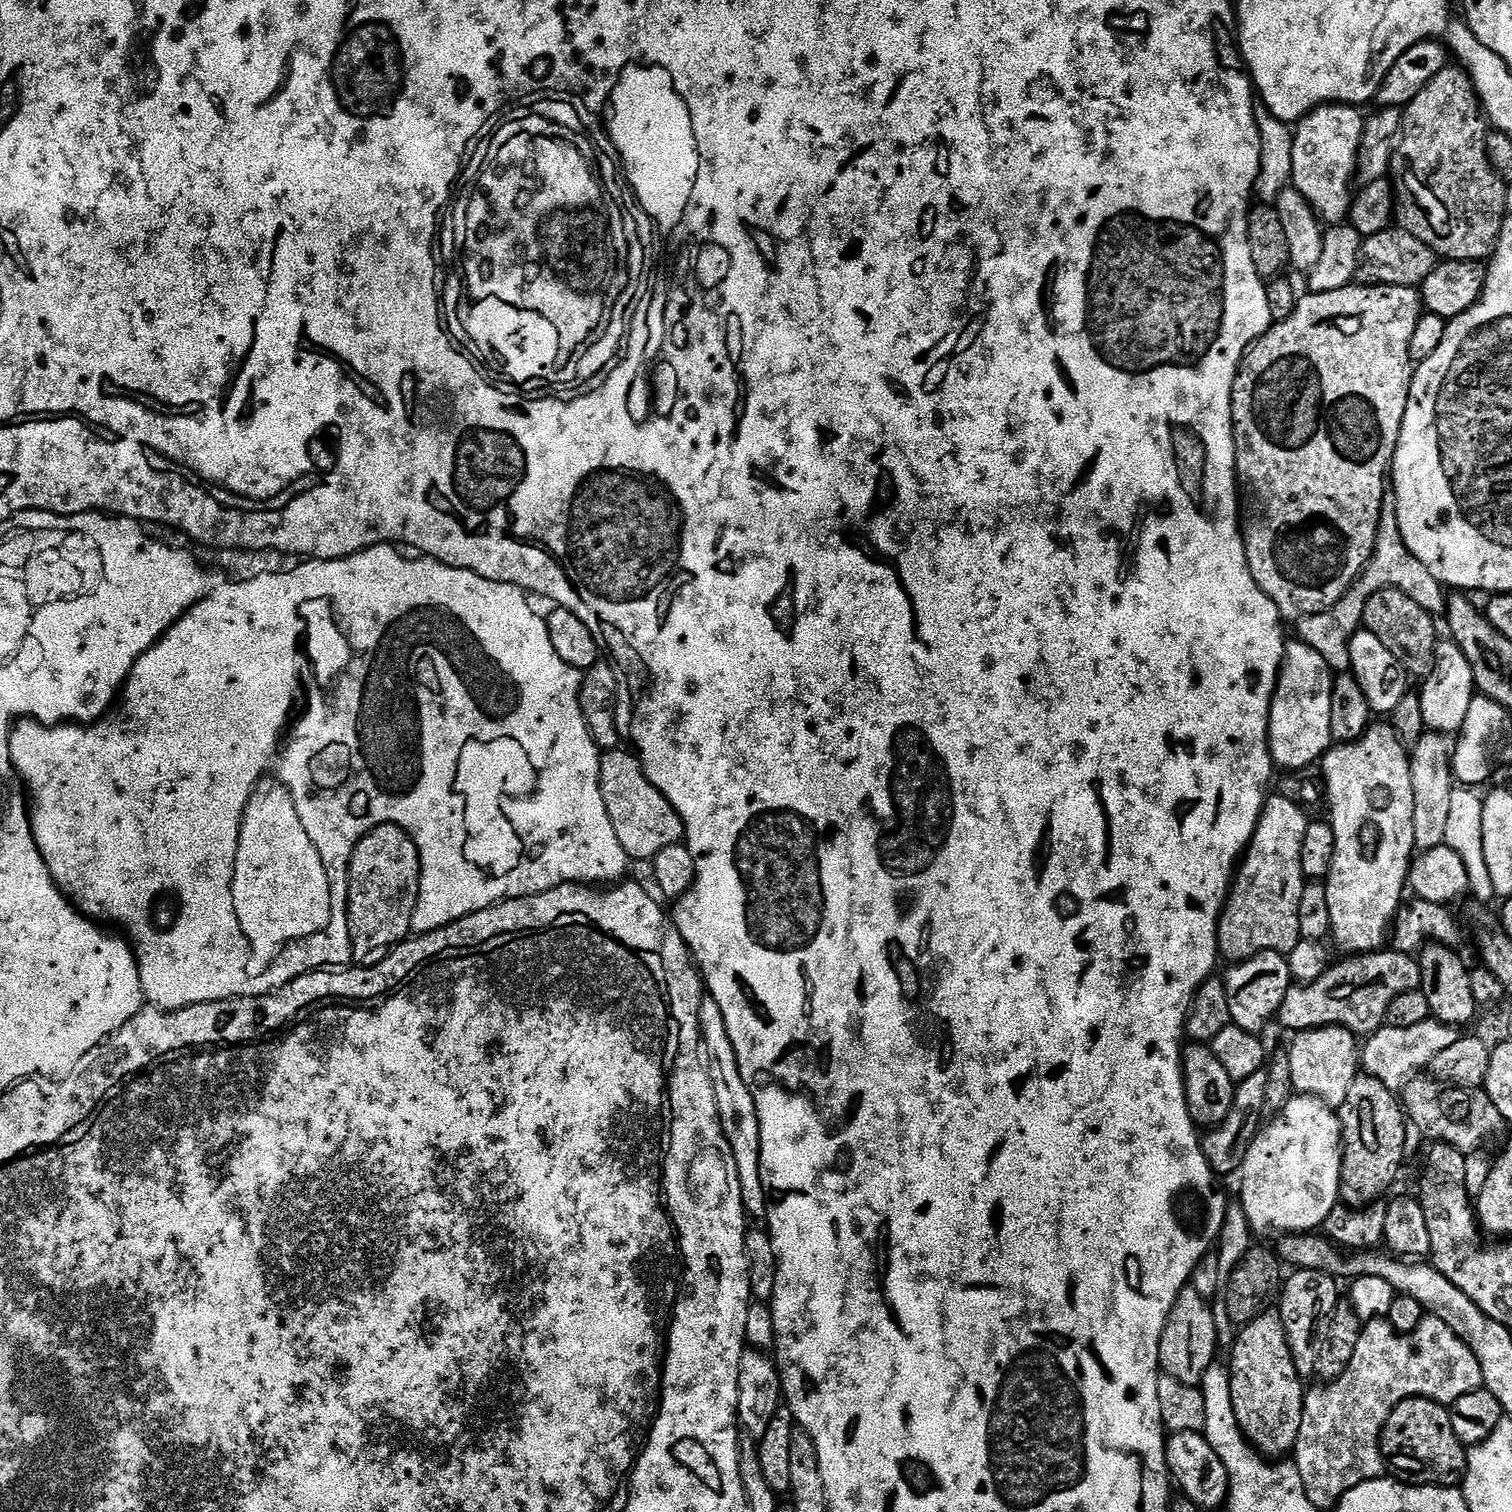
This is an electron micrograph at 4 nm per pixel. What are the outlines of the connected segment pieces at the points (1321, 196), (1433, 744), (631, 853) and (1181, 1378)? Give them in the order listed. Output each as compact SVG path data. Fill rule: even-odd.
M1320 104L1297 121L1293 129L1291 185L1306 198L1317 217L1332 226L1343 223L1349 215L1349 186L1366 121L1361 112L1351 104Z
M1428 730L1416 740L1409 751L1410 782L1413 783L1414 799L1414 836L1419 851L1428 851L1444 843L1450 794L1454 787L1451 749L1449 739L1443 733Z
M609 751L606 756L606 799L608 801L608 813L610 814L610 826L614 826L614 834L618 842L622 842L622 850L626 850L629 861L644 860L650 862L666 846L674 846L684 840L684 823L682 818L666 802L666 798L644 776L640 769L640 761L631 751Z
M1196 1287L1183 1288L1172 1307L1172 1313L1168 1315L1166 1326L1162 1330L1160 1339L1160 1366L1167 1375L1175 1378L1179 1384L1199 1385L1204 1379L1206 1370L1217 1359L1216 1350L1218 1343L1216 1339L1215 1320L1212 1313L1211 1303L1202 1294L1198 1294Z

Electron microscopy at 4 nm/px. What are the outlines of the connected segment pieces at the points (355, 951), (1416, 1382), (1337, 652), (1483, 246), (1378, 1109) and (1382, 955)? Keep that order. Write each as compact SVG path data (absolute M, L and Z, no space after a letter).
M372 826L352 848L348 862L348 929L351 963L380 964L413 935L412 915L420 893L420 855L403 826Z
M1431 1314L1425 1315L1424 1321L1422 1321L1421 1324L1416 1327L1415 1332L1411 1334L1401 1334L1397 1332L1388 1320L1384 1318L1367 1321L1360 1330L1358 1350L1354 1350L1354 1358L1350 1358L1350 1362L1342 1375L1335 1377L1331 1382L1321 1383L1324 1384L1321 1388L1309 1387L1304 1397L1302 1430L1298 1430L1298 1438L1296 1439L1294 1449L1294 1463L1298 1474L1302 1474L1302 1486L1306 1486L1306 1494L1310 1498L1312 1505L1318 1510L1331 1509L1332 1505L1337 1504L1347 1492L1354 1490L1354 1486L1358 1486L1367 1480L1379 1480L1385 1475L1386 1461L1380 1454L1380 1431L1386 1426L1386 1422L1390 1418L1394 1406L1398 1406L1398 1402L1409 1400L1411 1396L1425 1396L1431 1400L1437 1400L1438 1403L1445 1406L1451 1406L1458 1398L1462 1398L1462 1394L1476 1392L1482 1387L1483 1382L1482 1370L1478 1366L1478 1358L1474 1358L1470 1346L1466 1346L1466 1342L1462 1342L1462 1338L1458 1338L1458 1334L1454 1334L1454 1330L1450 1330L1450 1326L1446 1326L1446 1322L1442 1322L1437 1316Z
M1384 522L1376 531L1376 549L1372 551L1372 559L1368 561L1363 572L1348 589L1348 593L1333 608L1301 618L1298 622L1298 628L1300 628L1298 638L1306 646L1314 646L1314 650L1318 650L1318 654L1322 654L1322 658L1326 658L1326 662L1331 664L1333 669L1347 669L1350 662L1348 638L1354 635L1357 628L1361 627L1366 602L1379 588L1402 590L1407 596L1414 598L1414 602L1418 602L1422 610L1433 614L1443 613L1446 608L1445 586L1436 581L1434 574L1430 574L1430 570L1422 566L1418 558L1414 558L1414 554L1410 554L1400 533L1400 527L1394 522Z
M1446 66L1441 70L1433 80L1418 94L1418 98L1414 98L1403 109L1403 125L1402 135L1398 140L1398 156L1404 159L1404 173L1400 176L1400 184L1404 189L1398 192L1398 203L1395 205L1394 220L1401 228L1405 228L1410 234L1414 234L1414 238L1418 238L1418 242L1426 242L1426 246L1430 246L1430 250L1436 252L1437 257L1444 260L1475 260L1484 262L1491 257L1496 251L1496 243L1500 237L1502 230L1502 222L1504 221L1508 208L1508 188L1509 185L1494 170L1494 166L1490 166L1490 158L1486 154L1486 138L1490 131L1488 117L1484 115L1484 104L1482 103L1481 93L1472 82L1471 76L1463 67Z
M1359 1074L1347 1091L1346 1100L1338 1109L1342 1129L1342 1166L1340 1167L1340 1200L1353 1210L1365 1209L1377 1203L1380 1196L1396 1180L1400 1172L1400 1163L1404 1160L1404 1126L1406 1115L1401 1101L1378 1078Z
M1377 950L1374 952L1361 952L1348 954L1336 965L1328 966L1325 972L1314 981L1308 983L1293 983L1288 993L1282 998L1278 1013L1278 1024L1289 1028L1289 1033L1295 1034L1310 1031L1311 1028L1344 1027L1357 1038L1367 1038L1379 1028L1385 1027L1387 1010L1392 1000L1398 995L1420 988L1420 962L1415 955L1395 950Z

